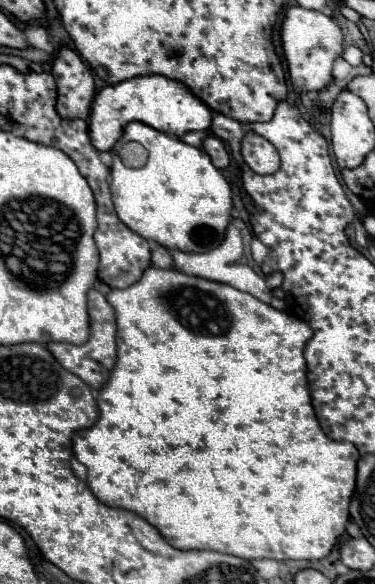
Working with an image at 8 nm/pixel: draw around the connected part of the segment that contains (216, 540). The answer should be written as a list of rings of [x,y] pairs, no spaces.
[[[148,267],[142,279],[126,289],[112,289],[106,295],[108,303],[116,311],[116,349],[118,359],[110,371],[108,383],[98,391],[98,421],[84,429],[80,437],[73,437],[74,457],[88,467],[90,491],[110,507],[122,507],[138,513],[150,525],[154,525],[162,537],[176,549],[212,549],[218,553],[236,555],[242,559],[306,559],[316,561],[326,557],[344,533],[346,521],[350,519],[348,503],[356,481],[358,449],[348,441],[334,441],[324,435],[308,391],[304,345],[312,337],[312,329],[284,311],[258,301],[250,293],[242,293],[230,285],[220,285],[200,277],[184,275],[172,269]]]

